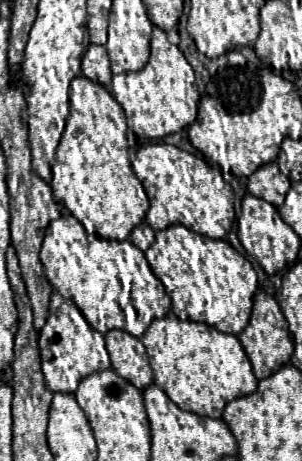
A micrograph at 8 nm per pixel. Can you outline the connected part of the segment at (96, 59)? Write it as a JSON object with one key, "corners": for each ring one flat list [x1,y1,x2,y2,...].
{"corners":[[89,45,85,57,83,57,83,75,87,79,91,79,93,83,99,83,103,87,107,87,111,83,111,69,109,69,109,57,107,57,107,49,101,45]]}

